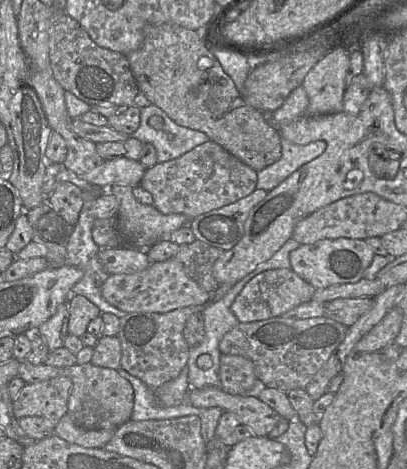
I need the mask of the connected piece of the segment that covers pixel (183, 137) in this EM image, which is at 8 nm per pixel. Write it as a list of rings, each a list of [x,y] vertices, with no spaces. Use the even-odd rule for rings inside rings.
[[[154,104],[141,108],[140,117],[140,126],[131,136],[143,144],[152,144],[156,149],[158,163],[178,158],[196,146],[210,141],[205,133],[178,125]],[[153,115],[163,119],[162,130],[149,126],[148,120]]]

